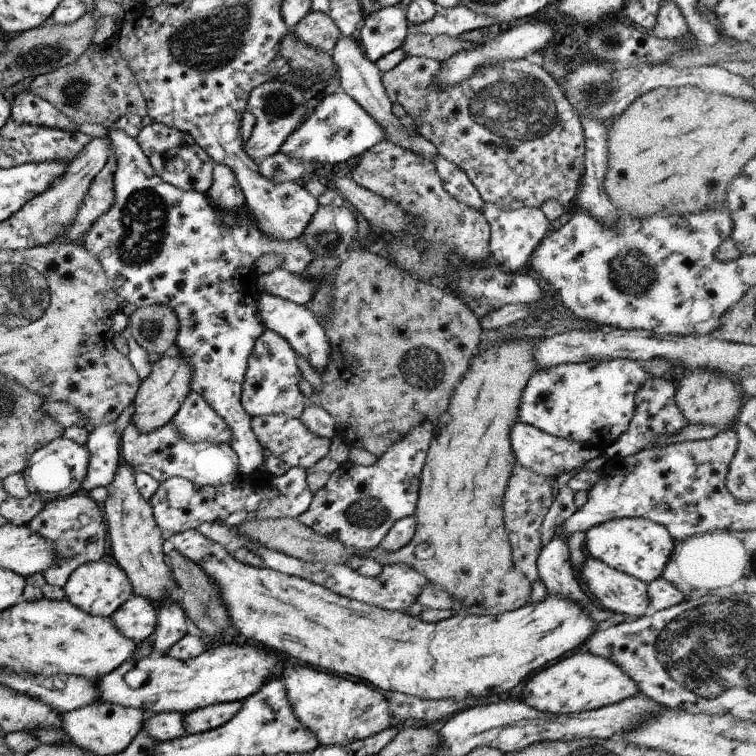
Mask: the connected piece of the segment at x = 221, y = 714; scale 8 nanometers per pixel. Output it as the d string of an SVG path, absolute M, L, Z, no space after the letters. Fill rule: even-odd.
M242 701L220 703L187 713L185 715L187 734L193 735L222 726L240 712L242 705Z

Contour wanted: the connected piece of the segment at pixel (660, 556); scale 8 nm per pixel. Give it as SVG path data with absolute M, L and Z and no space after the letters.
M638 517L615 518L597 524L585 533L586 554L601 559L612 568L635 576L645 583L660 578L676 543L665 526L653 520Z

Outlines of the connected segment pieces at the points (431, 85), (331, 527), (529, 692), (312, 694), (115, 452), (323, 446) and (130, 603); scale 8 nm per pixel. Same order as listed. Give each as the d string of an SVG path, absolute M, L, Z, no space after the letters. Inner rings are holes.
M407 56L398 66L381 75L381 79L392 104L400 104L407 112L409 121L413 122L415 130L438 149L442 158L449 160L468 175L470 182L478 189L485 203L514 210L522 206L541 208L545 200L554 199L558 200L563 207L566 207L570 200L574 198L574 195L576 196L581 185L585 169L585 136L579 112L568 102L555 78L546 69L540 65L532 64L527 58L480 65L475 68L473 75L469 76L468 80L453 84L453 88L443 87L437 83L437 74L440 70L441 64L437 60L428 57Z
M432 419L422 421L387 448L370 466L342 464L328 482L313 493L308 510L297 519L316 534L337 540L344 546L359 551L378 548L394 523L415 514L421 470L430 441L434 438L435 425Z
M577 652L534 673L523 686L520 700L528 707L555 715L591 711L638 695L636 683L611 660Z
M287 662L280 678L294 714L314 733L320 745L344 746L387 729L393 720L384 692L362 682L326 674L310 665Z
M115 422L90 428L85 446L90 458L81 488L87 493L96 487L106 488L122 464L121 436L115 429Z
M277 414L251 417L251 427L259 442L271 450L278 458L290 467L309 469L318 459L326 456L331 445L331 439L316 436L300 419Z
M132 596L109 617L122 636L137 644L153 634L157 610L158 608L148 599Z

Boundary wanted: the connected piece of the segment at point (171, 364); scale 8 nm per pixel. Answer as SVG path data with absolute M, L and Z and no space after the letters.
M172 349L163 354L160 360L156 360L152 364L150 374L141 382L137 395L134 397L134 412L131 422L144 435L166 426L191 391L191 368L186 359L174 351L175 349Z

